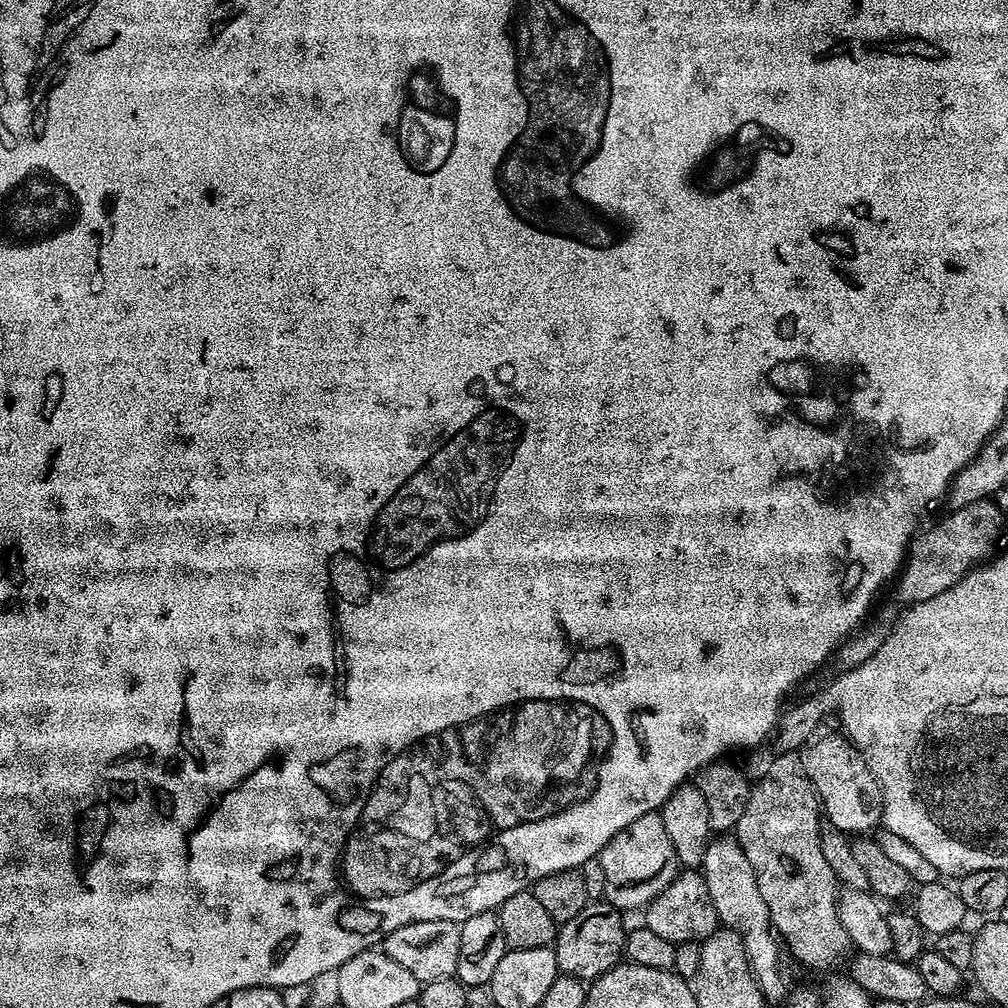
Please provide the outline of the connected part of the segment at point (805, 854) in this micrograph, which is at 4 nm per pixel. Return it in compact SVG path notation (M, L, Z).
M780 754L776 756L777 760L769 766L764 772L764 777L760 781L752 784L752 793L750 802L746 802L746 810L742 810L742 818L738 818L734 829L736 841L742 846L746 858L750 858L750 866L754 866L756 871L756 881L758 882L758 894L762 894L762 902L766 902L768 917L772 919L773 929L782 941L783 947L800 964L805 964L808 968L828 968L831 964L836 964L844 955L847 957L850 952L850 941L846 930L843 929L842 922L839 921L839 910L837 908L838 899L838 881L834 870L830 868L826 858L823 857L821 841L822 831L822 809L820 800L816 797L816 791L808 780L808 775L804 772L801 761L792 754Z

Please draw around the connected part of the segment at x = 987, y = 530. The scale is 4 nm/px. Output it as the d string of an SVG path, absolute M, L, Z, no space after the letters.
M995 499L970 502L962 510L951 510L929 532L923 531L913 543L895 581L896 596L904 606L921 604L950 590L973 568L995 557L996 543L1004 536L1006 514Z

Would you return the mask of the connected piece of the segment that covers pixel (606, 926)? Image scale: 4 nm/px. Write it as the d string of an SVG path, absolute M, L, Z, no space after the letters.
M590 902L574 918L559 925L554 941L560 972L581 982L591 982L621 963L624 956L625 917L607 902Z

